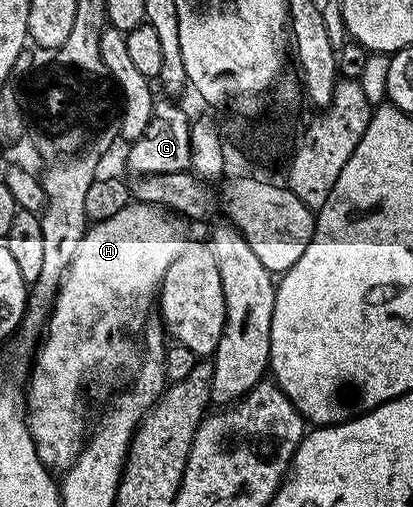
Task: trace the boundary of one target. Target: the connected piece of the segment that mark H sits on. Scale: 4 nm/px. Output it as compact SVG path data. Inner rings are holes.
M129 203L125 209L118 211L118 215L112 215L110 219L106 219L105 221L95 222L85 232L82 243L78 243L78 251L74 251L74 259L70 263L66 275L60 280L60 288L56 290L55 298L50 306L50 312L47 314L46 328L42 334L42 340L39 342L38 348L34 353L36 362L33 363L32 374L28 377L28 389L26 385L26 416L28 418L28 426L30 427L30 435L34 439L34 447L38 451L38 459L49 471L63 471L70 468L76 462L76 456L79 455L81 449L86 444L84 413L80 410L80 404L84 401L84 388L91 381L98 380L99 377L108 377L111 373L124 373L128 368L130 368L129 370L133 368L134 362L138 357L138 341L137 338L135 341L132 336L135 333L137 336L143 330L150 317L148 312L151 309L153 312L154 306L157 304L160 284L164 281L166 271L170 271L170 263L174 263L174 259L178 259L178 255L182 255L182 251L186 246L184 229L179 223L181 224L169 210L161 208L158 205Z

